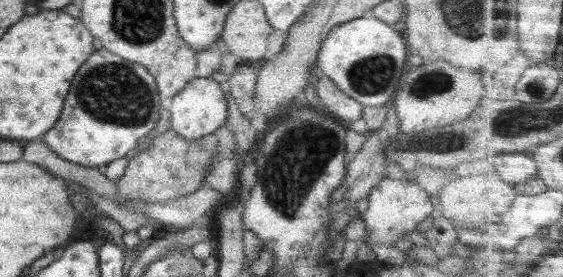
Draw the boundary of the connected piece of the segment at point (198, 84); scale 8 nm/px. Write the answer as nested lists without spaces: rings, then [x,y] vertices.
[[[196,77],[172,97],[169,108],[171,129],[186,140],[196,140],[224,127],[227,121],[227,100],[224,85],[211,78]]]

